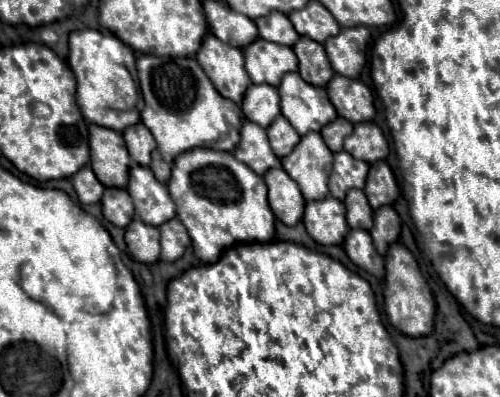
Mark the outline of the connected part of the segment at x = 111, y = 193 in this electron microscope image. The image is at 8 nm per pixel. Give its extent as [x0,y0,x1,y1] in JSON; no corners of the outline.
[101,188,135,228]

